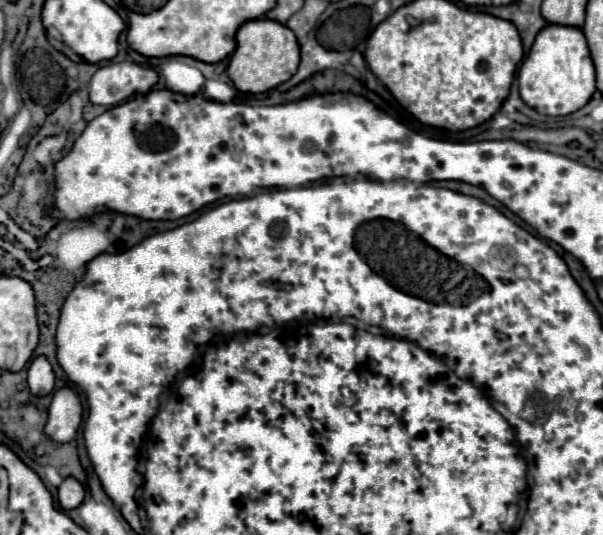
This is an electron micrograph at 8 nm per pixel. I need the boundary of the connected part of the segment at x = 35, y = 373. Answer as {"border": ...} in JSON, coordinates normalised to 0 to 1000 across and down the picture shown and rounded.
{"border":[[[60,667],[46,686],[46,723],[53,738],[76,742],[90,727],[90,693],[76,667]]]}

